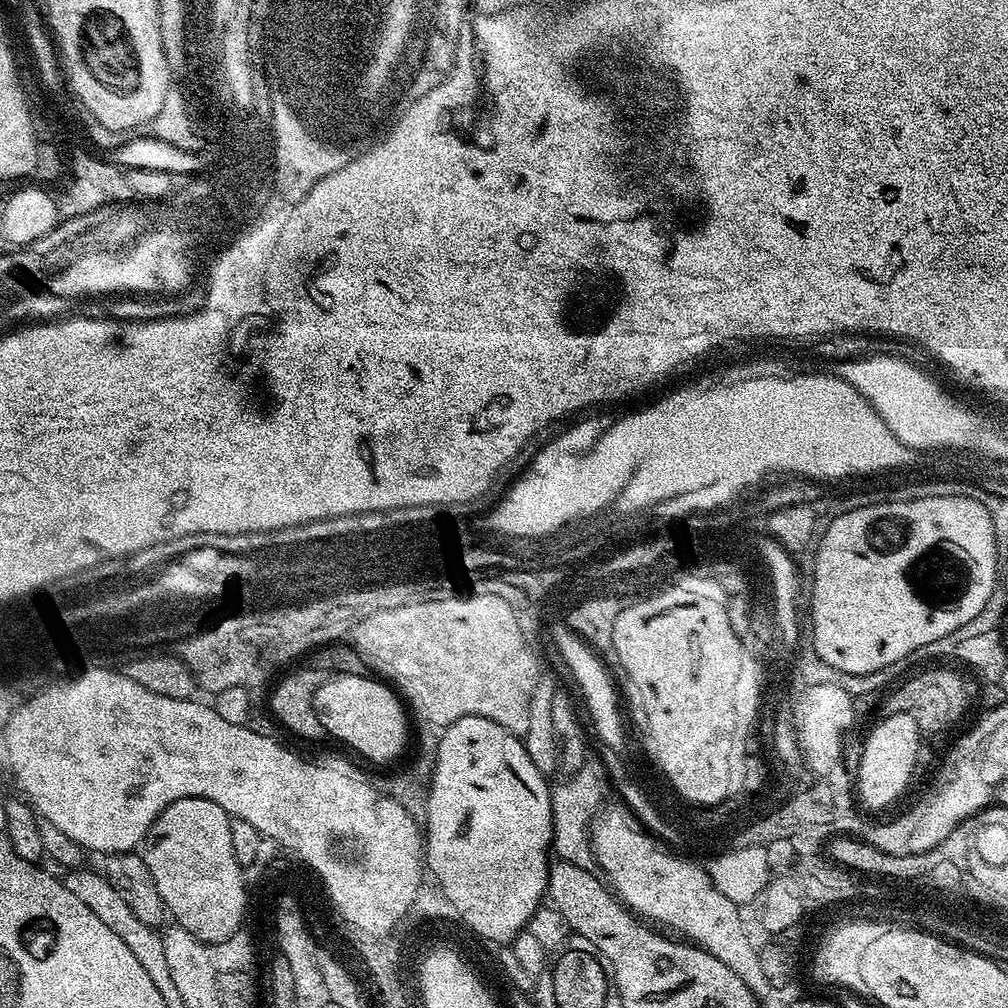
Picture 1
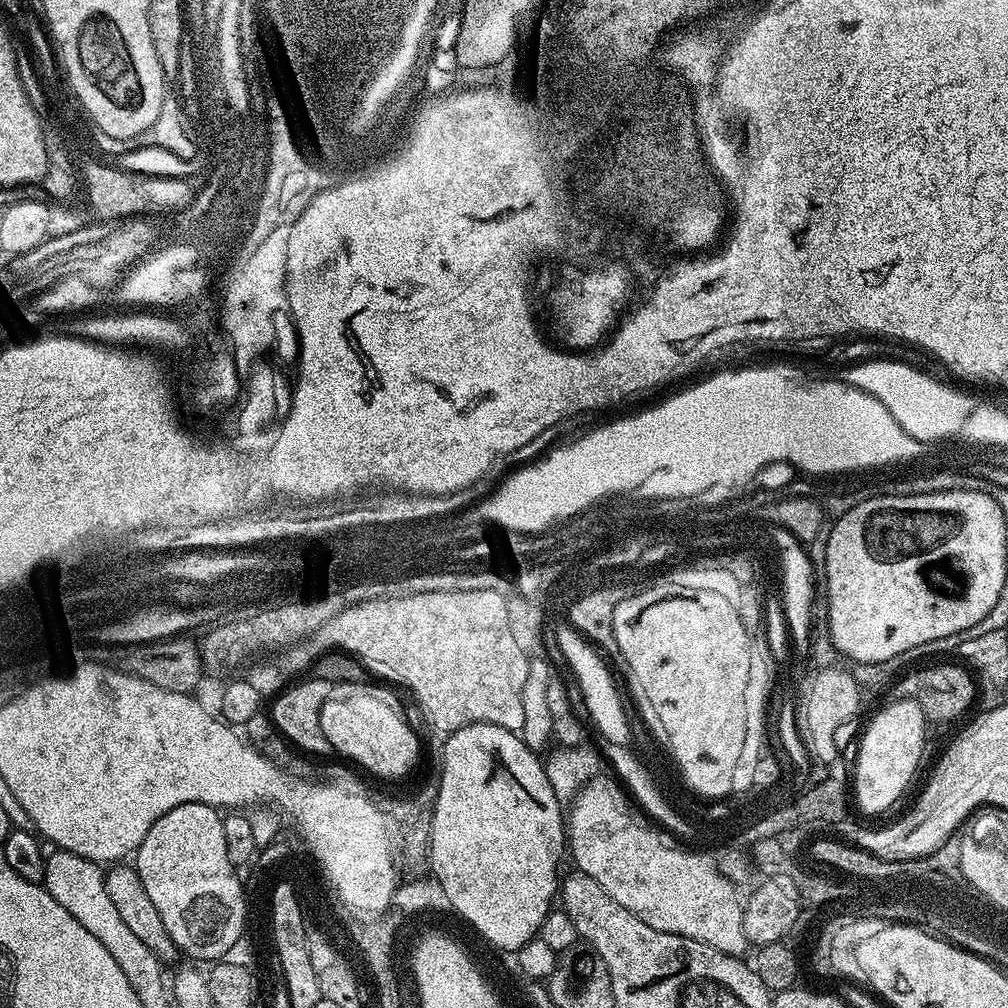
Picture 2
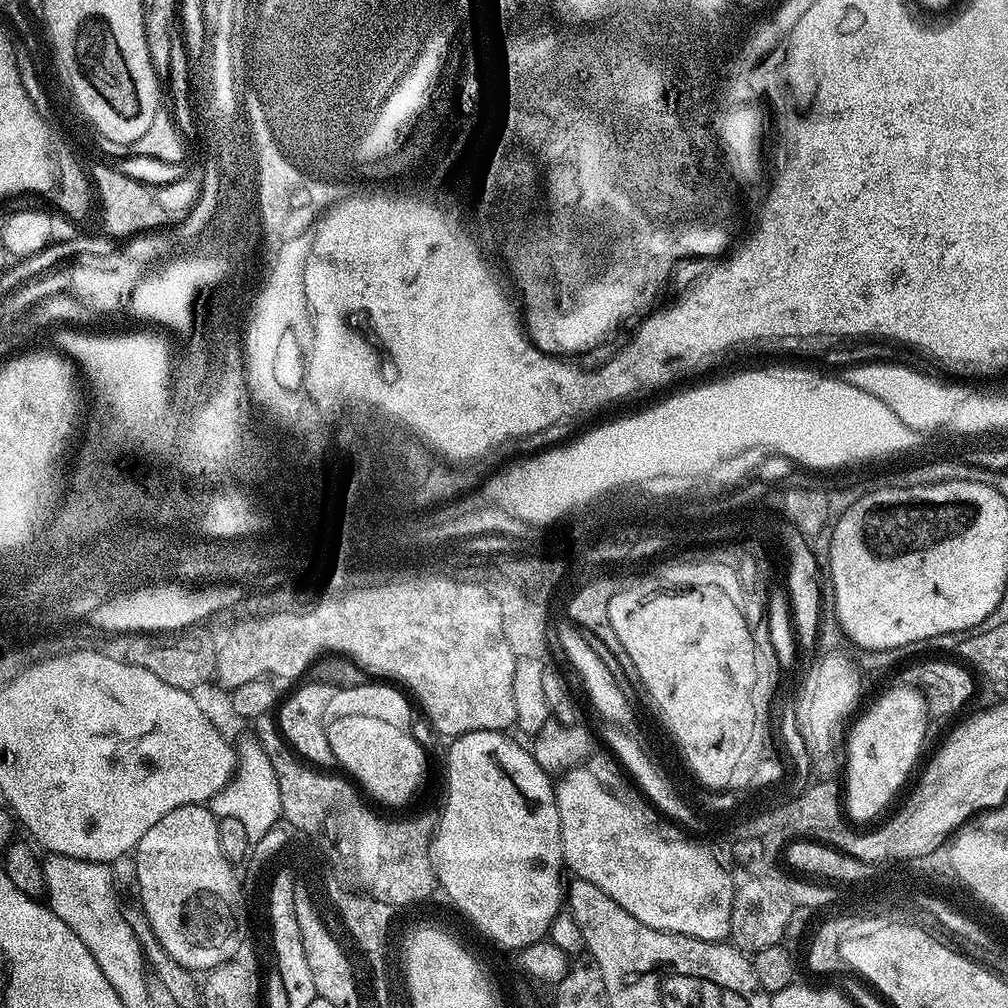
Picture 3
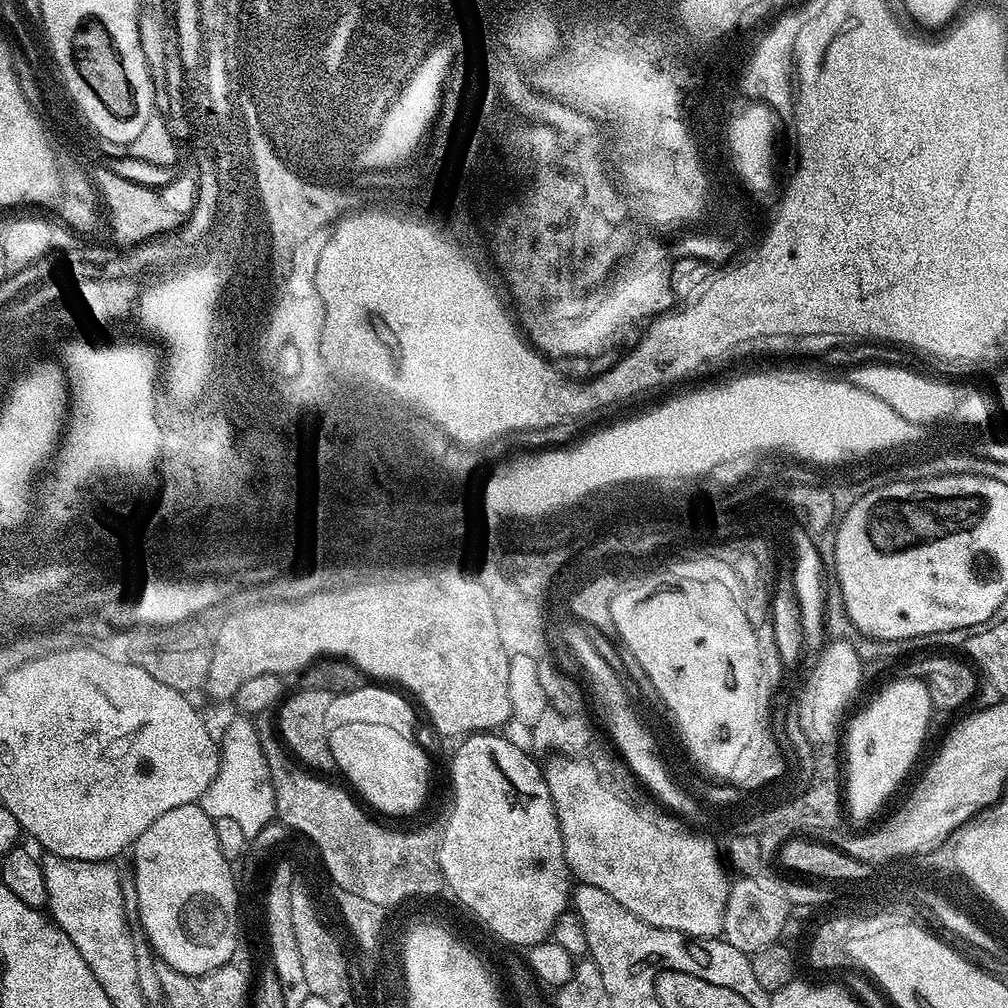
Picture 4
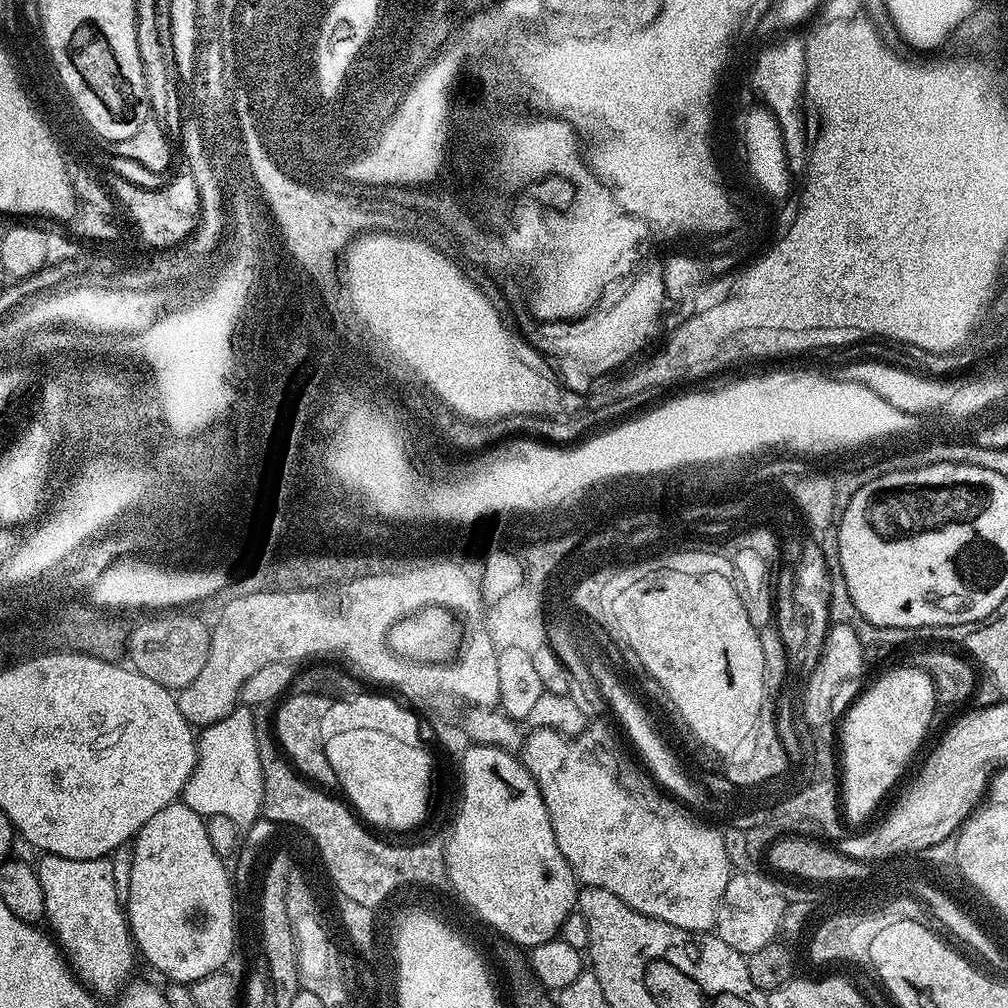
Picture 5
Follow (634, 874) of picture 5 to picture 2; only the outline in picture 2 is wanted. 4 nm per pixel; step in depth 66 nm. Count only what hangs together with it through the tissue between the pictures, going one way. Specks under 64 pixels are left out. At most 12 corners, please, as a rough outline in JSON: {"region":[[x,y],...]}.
{"region":[[611,775],[566,812],[575,867],[646,926],[750,948],[737,885]]}

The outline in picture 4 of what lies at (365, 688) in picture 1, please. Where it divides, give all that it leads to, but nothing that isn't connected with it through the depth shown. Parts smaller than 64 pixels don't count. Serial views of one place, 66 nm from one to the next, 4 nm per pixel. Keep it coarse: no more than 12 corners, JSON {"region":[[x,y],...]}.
{"region":[[388,728],[328,741],[369,809],[408,816],[428,796],[430,756]]}

